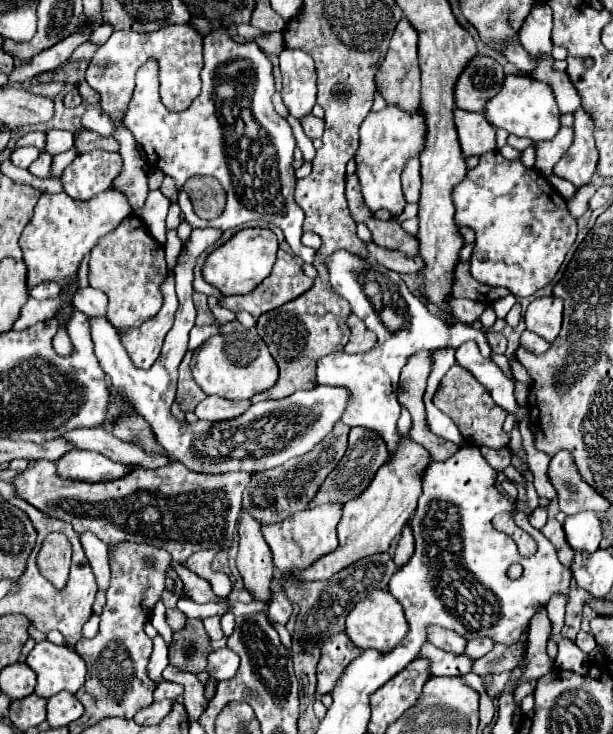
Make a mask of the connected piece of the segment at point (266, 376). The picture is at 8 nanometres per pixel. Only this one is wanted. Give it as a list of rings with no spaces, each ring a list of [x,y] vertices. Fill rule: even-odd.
[[[255,332],[215,334],[197,348],[191,362],[193,380],[201,386],[201,390],[209,396],[217,394],[227,400],[245,400],[253,398],[257,392],[269,390],[277,382],[277,372],[273,356]]]

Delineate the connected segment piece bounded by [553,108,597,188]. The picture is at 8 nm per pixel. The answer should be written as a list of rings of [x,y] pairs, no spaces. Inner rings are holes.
[[[579,108],[575,114],[575,140],[569,148],[569,152],[565,152],[565,156],[555,164],[553,174],[557,174],[559,178],[569,180],[571,184],[575,184],[577,188],[581,188],[583,184],[589,184],[595,166],[597,166],[597,148],[595,148],[595,140],[593,140],[593,120],[589,120],[589,116],[585,116],[583,108]]]

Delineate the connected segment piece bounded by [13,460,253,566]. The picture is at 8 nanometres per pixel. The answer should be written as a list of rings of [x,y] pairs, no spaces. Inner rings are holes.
[[[35,460],[29,468],[13,482],[17,486],[17,494],[43,510],[53,518],[61,518],[69,522],[75,532],[93,532],[105,544],[119,544],[123,540],[153,544],[155,548],[165,548],[175,564],[185,564],[191,554],[199,550],[227,550],[233,542],[233,532],[237,524],[237,516],[241,510],[241,496],[247,488],[253,474],[249,472],[225,472],[225,474],[199,474],[187,470],[181,462],[169,464],[159,470],[143,470],[135,468],[129,476],[107,480],[107,482],[83,482],[83,480],[67,480],[57,476],[57,466],[51,460]]]

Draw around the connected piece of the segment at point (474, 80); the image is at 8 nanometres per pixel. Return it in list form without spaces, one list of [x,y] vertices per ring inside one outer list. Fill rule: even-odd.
[[[477,54],[469,60],[455,84],[455,106],[469,112],[483,112],[485,104],[501,90],[503,68],[489,56]]]

